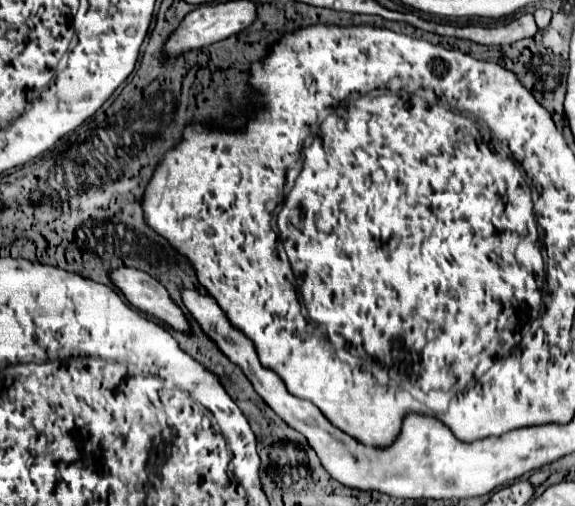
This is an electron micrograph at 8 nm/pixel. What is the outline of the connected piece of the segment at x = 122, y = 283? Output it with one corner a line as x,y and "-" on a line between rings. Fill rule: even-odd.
122,267
110,273
112,283
124,293
124,297
140,309
142,313
148,313
162,323
170,325
174,331
192,335
192,325
188,317
182,313
182,309
172,301
166,287
160,285
154,277
150,277
144,271

